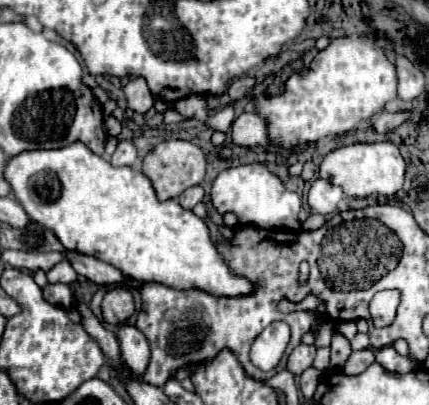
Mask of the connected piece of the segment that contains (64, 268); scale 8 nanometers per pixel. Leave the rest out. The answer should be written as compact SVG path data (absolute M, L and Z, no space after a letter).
M61 260L55 268L51 268L47 272L47 280L49 282L63 282L63 284L71 284L77 280L77 274L73 272L71 264L67 260Z

